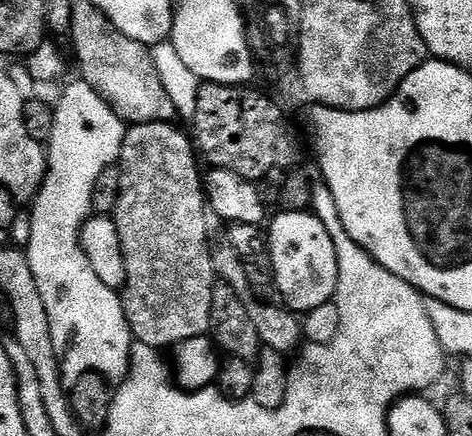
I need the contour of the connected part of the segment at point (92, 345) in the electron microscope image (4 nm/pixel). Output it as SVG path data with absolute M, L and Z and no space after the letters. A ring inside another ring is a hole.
M75 80L75 85L70 85L62 93L62 98L58 101L58 106L54 109L54 126L50 129L50 145L48 141L48 152L46 154L46 177L42 181L42 185L38 189L38 194L32 202L32 208L29 210L31 215L31 231L28 234L30 246L25 246L24 252L26 258L30 261L32 267L32 275L36 275L36 287L40 287L40 299L44 299L44 311L48 311L48 327L52 327L52 343L56 347L59 358L66 357L82 357L82 361L87 370L99 373L101 377L105 377L111 383L117 383L121 377L126 377L130 373L130 345L132 346L132 334L130 324L126 318L126 312L122 306L122 298L115 290L110 289L104 283L100 283L100 279L96 275L96 271L92 271L92 263L88 263L88 255L86 247L82 244L82 228L86 225L86 221L95 212L94 188L98 185L98 180L102 177L102 172L109 165L117 166L122 156L122 144L126 138L128 128L127 122L114 114L110 104L97 93L87 81Z

